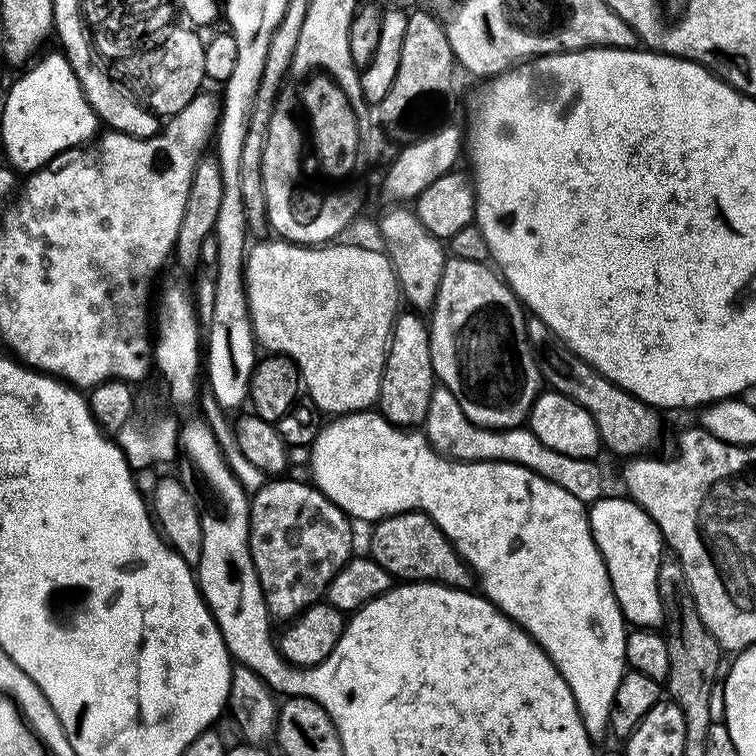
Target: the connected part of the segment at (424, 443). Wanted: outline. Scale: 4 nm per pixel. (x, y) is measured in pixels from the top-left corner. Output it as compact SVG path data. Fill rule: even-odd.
M379 411L349 412L333 420L336 420L333 424L325 423L321 427L318 438L310 445L310 453L312 452L311 483L319 488L321 494L326 498L330 498L330 502L334 502L344 512L347 512L349 517L355 518L357 521L360 519L372 522L377 519L376 492L384 492L384 504L388 507L389 513L425 512L444 531L446 538L450 538L450 542L458 550L460 557L470 565L472 575L478 581L478 588L482 595L494 607L502 610L502 614L511 618L519 628L526 630L530 634L530 638L534 638L534 642L538 646L542 646L544 653L554 662L558 674L562 674L562 678L566 678L566 686L570 686L570 690L574 694L580 717L586 726L589 738L594 742L600 742L604 735L607 737L610 732L608 727L610 710L614 706L614 690L618 690L618 682L622 682L626 671L626 638L629 629L626 627L622 610L614 598L614 590L610 586L610 578L602 554L592 537L586 505L578 502L578 498L574 498L574 494L562 490L562 486L554 486L554 482L534 474L529 468L523 468L517 464L495 464L494 462L465 464L462 460L453 460L447 455L437 452L428 443L427 435L416 430L397 428L385 416L381 416Z

